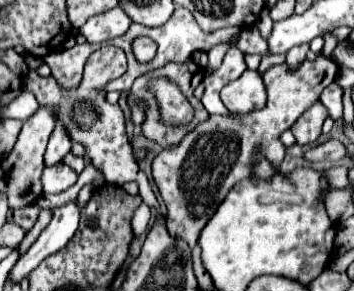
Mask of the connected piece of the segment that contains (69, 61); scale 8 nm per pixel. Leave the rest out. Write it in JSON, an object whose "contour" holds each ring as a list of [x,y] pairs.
{"contour":[[[74,45],[72,49],[62,49],[62,51],[52,51],[50,55],[44,57],[48,67],[52,69],[52,77],[60,83],[64,89],[74,89],[78,87],[84,71],[84,63],[88,61],[90,53],[94,53],[98,45]]]}

